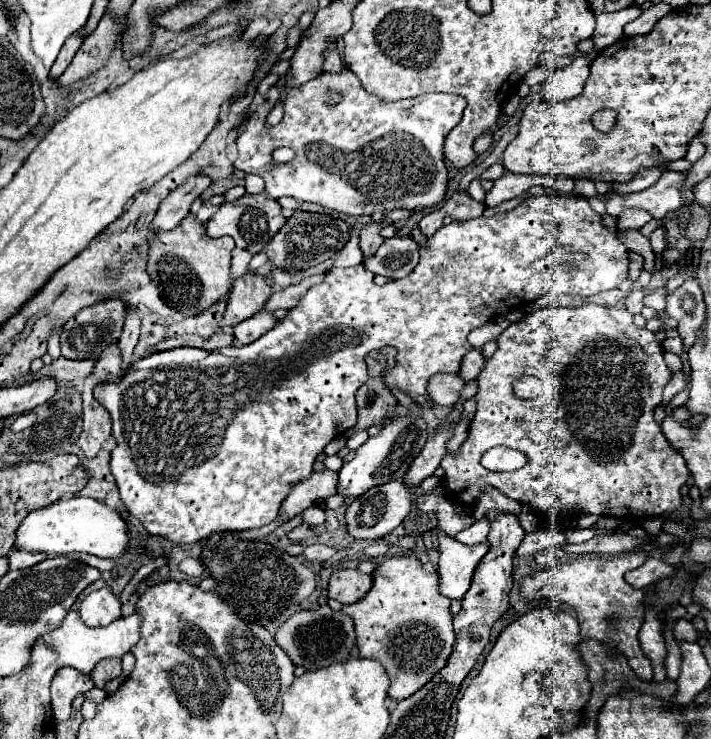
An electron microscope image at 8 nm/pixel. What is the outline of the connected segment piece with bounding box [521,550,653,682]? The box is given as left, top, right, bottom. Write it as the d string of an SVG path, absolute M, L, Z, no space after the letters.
M637 550L629 552L627 556L617 558L601 558L601 556L581 556L571 562L545 568L539 572L533 572L521 580L521 596L527 602L549 601L553 609L571 609L577 612L577 620L581 624L581 636L593 638L599 642L609 642L615 648L619 648L627 660L629 666L635 670L635 674L651 682L653 668L651 660L643 654L637 632L643 624L645 616L645 592L629 586L625 582L625 572L639 568L647 560L647 552Z

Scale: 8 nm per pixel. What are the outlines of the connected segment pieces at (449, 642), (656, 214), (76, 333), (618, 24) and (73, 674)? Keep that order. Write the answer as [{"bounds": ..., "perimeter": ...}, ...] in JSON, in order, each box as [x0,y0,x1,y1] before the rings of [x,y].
[{"bounds":[343,556,455,700],"perimeter":[[[401,556],[401,558],[387,558],[379,568],[373,572],[373,588],[365,594],[365,598],[357,600],[355,604],[343,606],[343,612],[353,618],[355,634],[357,634],[357,648],[361,658],[379,660],[391,680],[389,696],[395,700],[403,700],[417,690],[421,690],[443,666],[447,664],[453,644],[455,632],[451,624],[451,610],[449,598],[439,594],[437,590],[439,574],[425,572],[421,562],[415,556]]]},{"bounds":[623,170,685,220],"perimeter":[[[663,170],[661,178],[647,190],[623,196],[625,208],[641,208],[641,210],[647,210],[653,218],[661,220],[669,212],[675,212],[681,206],[683,180],[685,180],[683,172]]]},{"bounds":[61,298,125,360],"perimeter":[[[113,298],[107,302],[93,304],[85,310],[79,310],[61,330],[61,356],[71,360],[85,360],[85,358],[97,358],[109,342],[117,342],[119,334],[123,330],[125,322],[125,300]]]},{"bounds":[591,4,643,50],"perimeter":[[[633,4],[633,6],[617,10],[617,12],[597,14],[597,28],[595,28],[595,34],[591,36],[595,42],[595,48],[603,50],[603,48],[615,44],[617,40],[621,40],[623,38],[623,26],[627,22],[633,22],[635,18],[639,18],[641,12],[643,12],[643,8]]]},{"bounds":[51,666,95,721],"perimeter":[[[63,666],[51,683],[51,708],[54,721],[67,720],[71,715],[73,698],[89,692],[91,688],[95,686],[89,674]]]}]

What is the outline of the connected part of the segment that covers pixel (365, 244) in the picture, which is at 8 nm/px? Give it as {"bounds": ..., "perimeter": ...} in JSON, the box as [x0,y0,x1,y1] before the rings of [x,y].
{"bounds":[359,222,389,258],"perimeter":[[[371,222],[367,226],[361,228],[361,234],[359,234],[359,246],[361,246],[361,252],[363,252],[363,258],[369,258],[369,254],[375,254],[377,248],[381,246],[383,238],[379,234],[379,230],[383,226],[387,226],[389,222]]]}

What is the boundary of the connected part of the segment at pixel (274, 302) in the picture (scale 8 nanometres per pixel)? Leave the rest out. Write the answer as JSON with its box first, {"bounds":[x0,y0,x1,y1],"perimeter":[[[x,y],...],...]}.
{"bounds":[265,276,321,312],"perimeter":[[[309,276],[305,280],[301,280],[299,284],[291,284],[285,290],[277,290],[271,294],[271,298],[265,304],[265,310],[275,312],[277,308],[293,308],[297,304],[297,300],[301,300],[301,294],[305,294],[305,290],[309,290],[309,286],[315,286],[317,282],[321,282],[321,276]]]}

